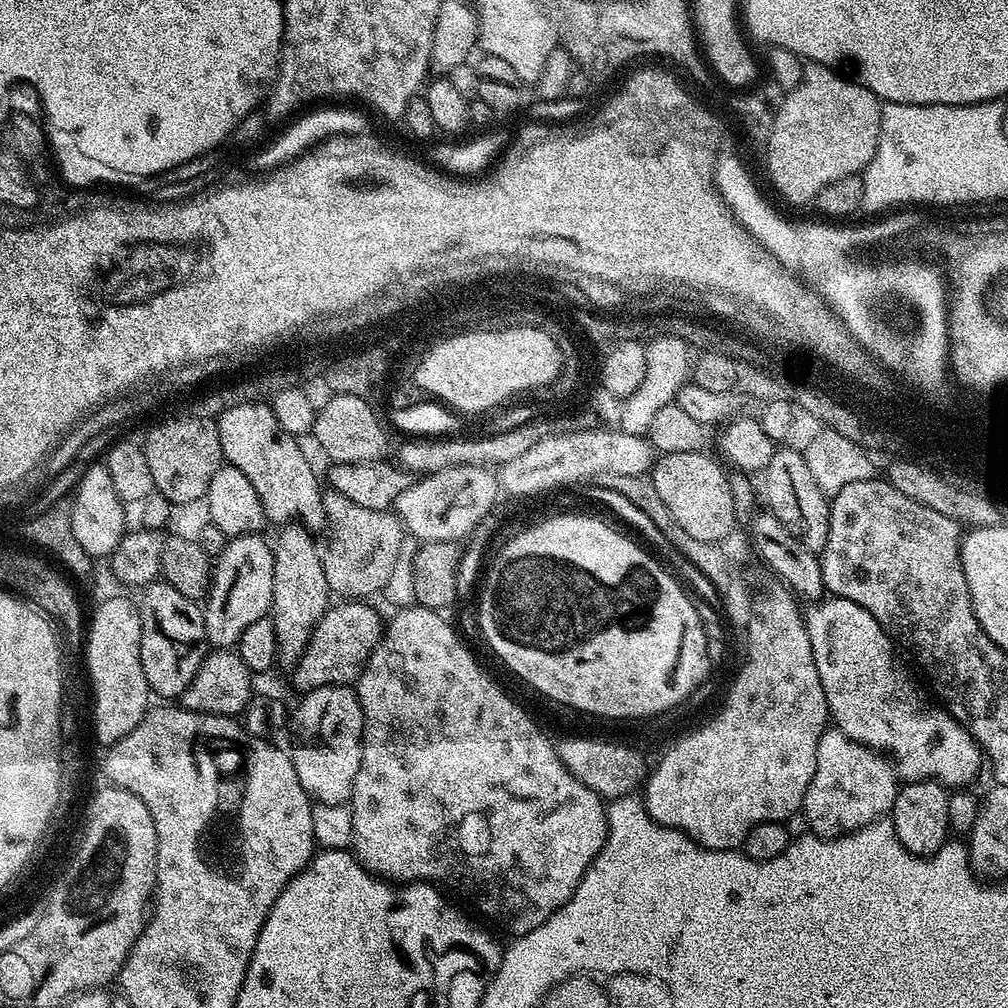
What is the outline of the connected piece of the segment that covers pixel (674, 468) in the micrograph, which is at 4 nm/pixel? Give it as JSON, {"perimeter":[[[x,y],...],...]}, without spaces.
{"perimeter":[[[704,452],[694,454],[660,454],[655,457],[650,469],[654,487],[662,497],[662,502],[670,506],[674,522],[702,542],[724,542],[738,523],[732,482],[729,473],[724,473]]]}

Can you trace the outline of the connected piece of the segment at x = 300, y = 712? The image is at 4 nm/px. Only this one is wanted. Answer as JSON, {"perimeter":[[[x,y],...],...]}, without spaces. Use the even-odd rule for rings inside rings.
{"perimeter":[[[343,684],[322,686],[313,692],[305,692],[299,697],[300,705],[296,713],[291,713],[290,720],[296,723],[296,737],[293,738],[293,748],[290,755],[294,762],[294,770],[298,774],[298,782],[302,782],[302,790],[306,790],[309,797],[317,804],[347,805],[352,798],[354,778],[358,774],[360,765],[360,747],[364,733],[364,715],[362,706],[358,702],[355,691]]]}

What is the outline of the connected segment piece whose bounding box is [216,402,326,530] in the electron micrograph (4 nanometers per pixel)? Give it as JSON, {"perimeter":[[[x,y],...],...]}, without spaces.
{"perimeter":[[[271,403],[230,405],[216,420],[216,429],[225,461],[250,478],[250,486],[254,486],[258,502],[262,502],[265,521],[273,520],[276,526],[295,522],[309,530],[325,527],[321,477],[316,477],[311,462],[304,457],[301,441],[278,426]]]}

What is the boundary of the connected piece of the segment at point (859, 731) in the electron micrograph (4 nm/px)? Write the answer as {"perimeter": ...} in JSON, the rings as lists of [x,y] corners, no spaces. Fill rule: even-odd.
{"perimeter":[[[829,595],[807,609],[806,623],[810,634],[810,646],[814,650],[814,666],[818,666],[818,678],[822,678],[822,690],[826,694],[831,723],[839,732],[854,742],[887,754],[901,781],[938,780],[945,786],[968,786],[982,768],[982,753],[967,728],[961,726],[939,703],[931,704],[920,697],[920,692],[908,681],[908,676],[896,665],[892,653],[894,642],[882,630],[882,626],[870,614],[854,602],[841,596]]]}

